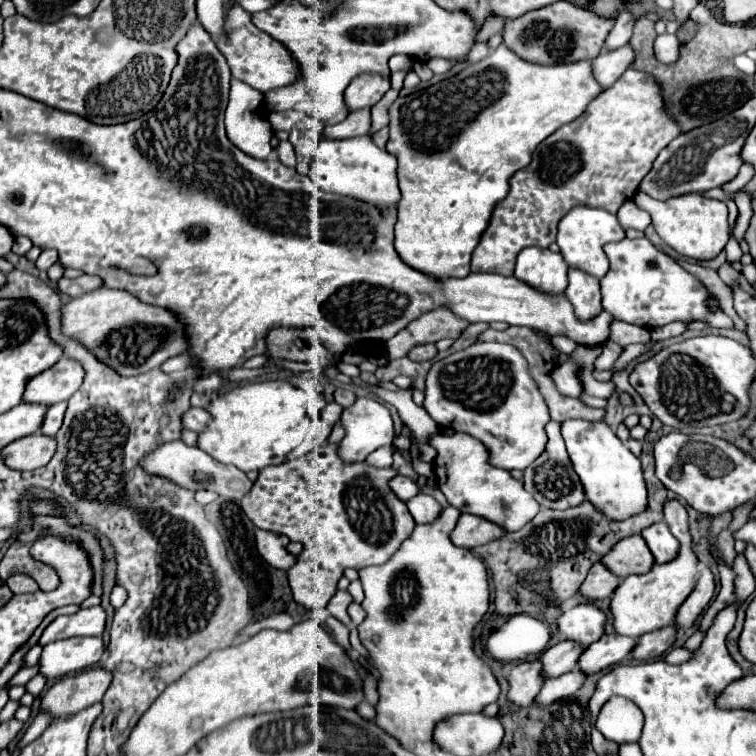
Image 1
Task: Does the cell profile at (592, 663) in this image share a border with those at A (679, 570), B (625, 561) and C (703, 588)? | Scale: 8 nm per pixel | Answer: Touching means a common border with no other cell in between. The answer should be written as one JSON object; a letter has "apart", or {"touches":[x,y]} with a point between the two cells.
{"A":{"touches":[625,635]},"B":"apart","C":"apart"}

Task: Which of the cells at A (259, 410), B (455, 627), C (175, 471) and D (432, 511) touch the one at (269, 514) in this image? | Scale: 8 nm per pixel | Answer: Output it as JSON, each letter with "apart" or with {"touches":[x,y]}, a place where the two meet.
{"A":{"touches":[272,464]},"B":{"touches":[391,555]},"C":{"touches":[248,492]},"D":{"touches":[410,513]}}

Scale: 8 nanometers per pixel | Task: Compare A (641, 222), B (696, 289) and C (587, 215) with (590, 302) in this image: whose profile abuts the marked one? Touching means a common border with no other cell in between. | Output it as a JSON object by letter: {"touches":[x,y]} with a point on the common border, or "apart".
{"A":"apart","B":{"touches":[601,295]},"C":{"touches":[585,273]}}

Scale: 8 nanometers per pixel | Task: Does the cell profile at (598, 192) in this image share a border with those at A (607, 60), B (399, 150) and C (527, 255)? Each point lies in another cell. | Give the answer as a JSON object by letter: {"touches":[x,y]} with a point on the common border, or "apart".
{"A":{"touches":[616,80]},"B":{"touches":[521,169]},"C":{"touches":[523,249]}}

